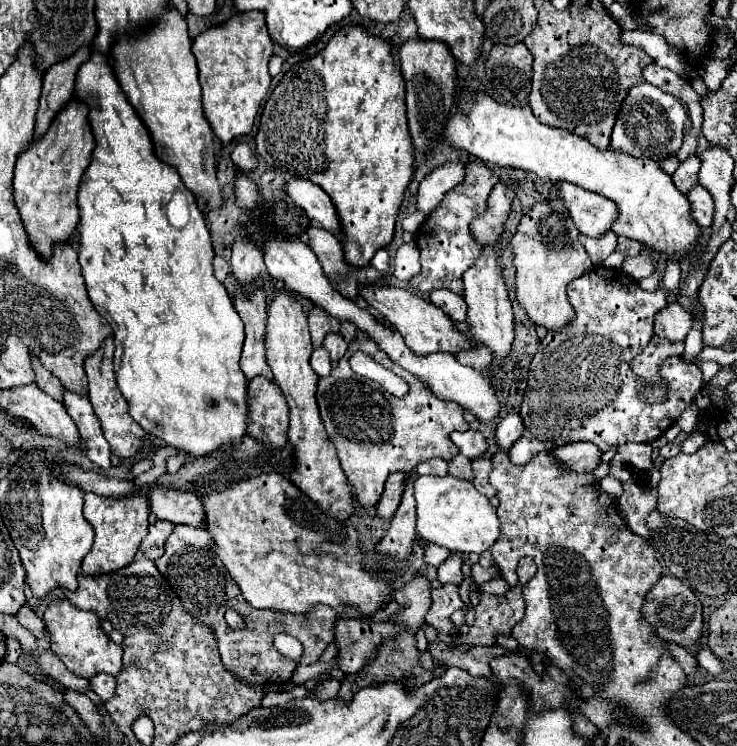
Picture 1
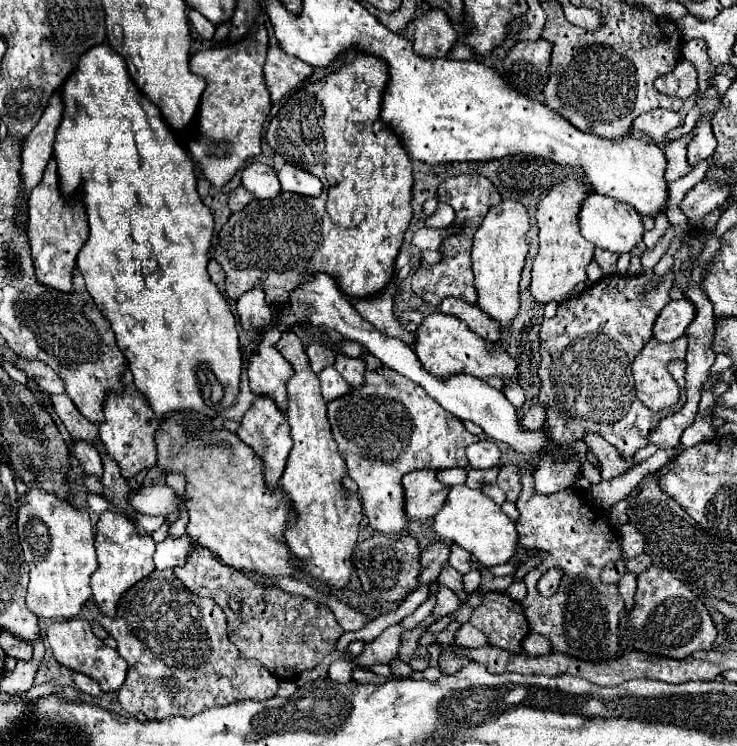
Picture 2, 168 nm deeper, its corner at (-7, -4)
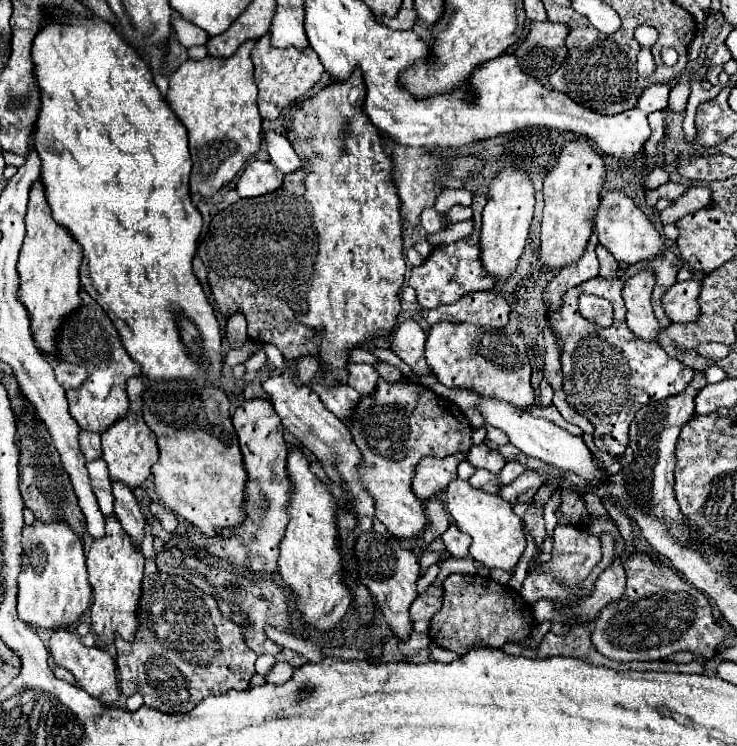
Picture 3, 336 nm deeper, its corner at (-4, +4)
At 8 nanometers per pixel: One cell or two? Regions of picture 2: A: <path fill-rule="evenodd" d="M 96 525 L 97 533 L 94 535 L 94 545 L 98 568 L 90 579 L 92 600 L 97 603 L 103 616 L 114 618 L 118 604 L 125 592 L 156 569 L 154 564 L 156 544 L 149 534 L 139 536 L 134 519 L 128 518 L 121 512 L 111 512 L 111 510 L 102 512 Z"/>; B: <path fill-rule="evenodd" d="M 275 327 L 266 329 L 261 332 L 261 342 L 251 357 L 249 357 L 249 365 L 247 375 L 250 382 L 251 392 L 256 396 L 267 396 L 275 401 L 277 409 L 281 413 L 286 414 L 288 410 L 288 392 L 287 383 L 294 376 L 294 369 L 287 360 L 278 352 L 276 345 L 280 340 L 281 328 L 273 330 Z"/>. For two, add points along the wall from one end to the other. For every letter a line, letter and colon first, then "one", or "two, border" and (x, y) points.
A: one
B: one

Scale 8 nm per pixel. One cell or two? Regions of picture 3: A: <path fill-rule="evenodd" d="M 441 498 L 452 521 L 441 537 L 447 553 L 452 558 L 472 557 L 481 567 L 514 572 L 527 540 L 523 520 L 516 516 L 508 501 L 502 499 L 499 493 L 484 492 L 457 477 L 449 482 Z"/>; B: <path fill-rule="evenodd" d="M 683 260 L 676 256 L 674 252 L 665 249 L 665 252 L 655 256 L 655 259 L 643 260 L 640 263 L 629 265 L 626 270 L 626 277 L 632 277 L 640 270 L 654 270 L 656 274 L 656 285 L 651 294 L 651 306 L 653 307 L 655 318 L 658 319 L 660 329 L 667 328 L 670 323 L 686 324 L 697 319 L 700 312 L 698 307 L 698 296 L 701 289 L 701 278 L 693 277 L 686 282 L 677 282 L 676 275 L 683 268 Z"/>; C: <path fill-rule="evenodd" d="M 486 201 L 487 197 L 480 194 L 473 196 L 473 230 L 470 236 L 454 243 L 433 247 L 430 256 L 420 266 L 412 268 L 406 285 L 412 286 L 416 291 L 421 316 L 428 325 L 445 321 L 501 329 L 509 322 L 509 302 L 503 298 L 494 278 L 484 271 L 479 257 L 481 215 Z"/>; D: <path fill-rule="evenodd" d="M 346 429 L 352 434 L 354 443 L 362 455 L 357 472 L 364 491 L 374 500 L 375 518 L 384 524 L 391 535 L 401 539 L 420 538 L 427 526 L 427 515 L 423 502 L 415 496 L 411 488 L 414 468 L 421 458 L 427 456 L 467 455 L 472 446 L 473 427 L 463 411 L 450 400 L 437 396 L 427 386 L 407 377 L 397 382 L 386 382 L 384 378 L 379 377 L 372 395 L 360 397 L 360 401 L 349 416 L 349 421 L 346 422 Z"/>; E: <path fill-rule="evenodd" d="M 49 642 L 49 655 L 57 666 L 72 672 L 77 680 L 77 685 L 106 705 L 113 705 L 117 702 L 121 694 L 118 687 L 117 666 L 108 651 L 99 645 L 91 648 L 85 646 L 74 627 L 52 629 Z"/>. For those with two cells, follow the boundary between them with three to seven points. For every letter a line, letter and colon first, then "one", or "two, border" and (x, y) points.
A: two, border (452, 521), (471, 540), (468, 549), (471, 556)
B: two, border (676, 281), (660, 298), (663, 312), (671, 322)
C: two, border (497, 287), (471, 291), (453, 303), (442, 303), (439, 306), (421, 309)
D: one
E: one

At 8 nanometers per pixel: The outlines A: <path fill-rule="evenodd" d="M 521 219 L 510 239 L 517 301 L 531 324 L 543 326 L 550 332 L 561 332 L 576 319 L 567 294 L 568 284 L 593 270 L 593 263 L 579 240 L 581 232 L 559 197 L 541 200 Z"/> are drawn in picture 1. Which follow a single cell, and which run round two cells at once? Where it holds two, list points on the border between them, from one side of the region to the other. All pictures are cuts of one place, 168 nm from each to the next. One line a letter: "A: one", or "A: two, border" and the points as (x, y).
A: one

